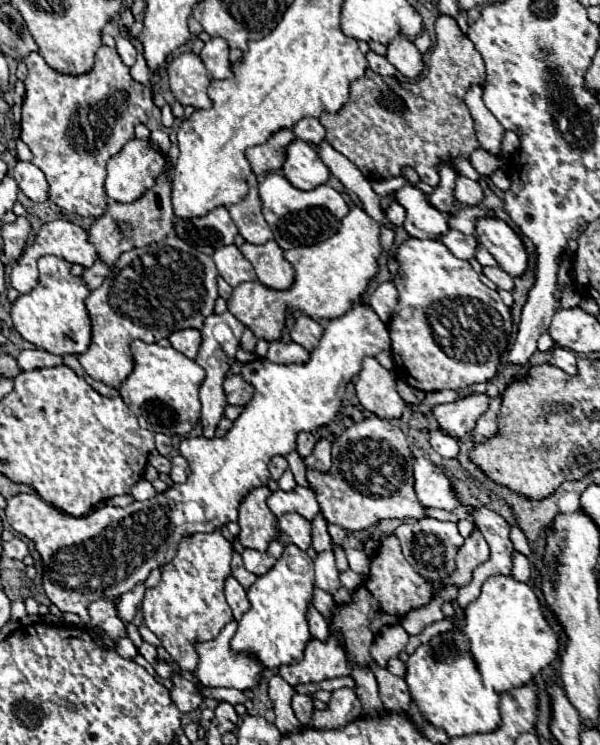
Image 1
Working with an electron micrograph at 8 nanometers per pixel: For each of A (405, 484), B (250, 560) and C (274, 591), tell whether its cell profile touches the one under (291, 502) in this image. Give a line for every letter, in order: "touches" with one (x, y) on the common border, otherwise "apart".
A: touches (315, 498)
B: apart
C: apart

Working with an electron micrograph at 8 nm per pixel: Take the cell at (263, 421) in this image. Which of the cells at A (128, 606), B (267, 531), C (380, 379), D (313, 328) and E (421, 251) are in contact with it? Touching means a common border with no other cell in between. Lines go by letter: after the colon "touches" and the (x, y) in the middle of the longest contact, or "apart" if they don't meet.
A: touches (131, 589)
B: touches (244, 496)
C: touches (361, 365)
D: touches (320, 338)
E: touches (389, 337)

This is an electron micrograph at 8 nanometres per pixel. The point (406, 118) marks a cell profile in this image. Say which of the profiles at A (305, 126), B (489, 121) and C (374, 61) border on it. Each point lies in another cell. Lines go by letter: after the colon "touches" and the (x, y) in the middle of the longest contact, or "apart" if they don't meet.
A: touches (323, 126)
B: touches (470, 112)
C: touches (380, 74)

